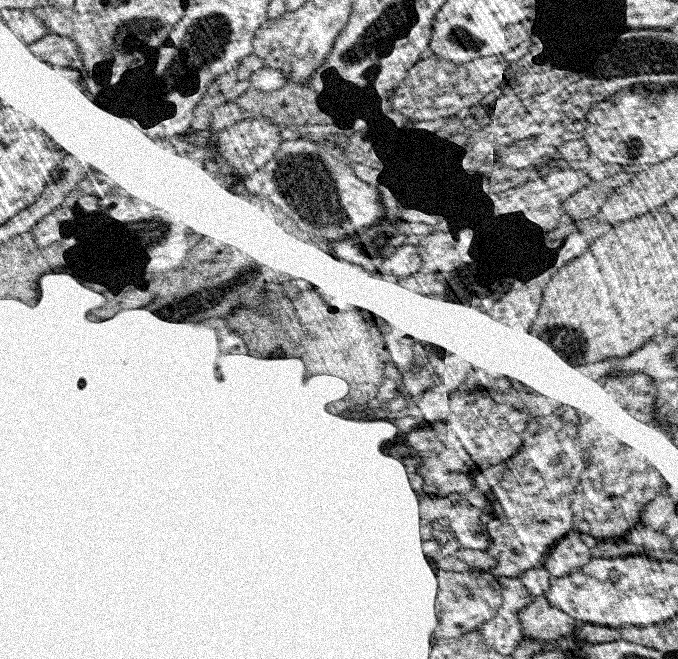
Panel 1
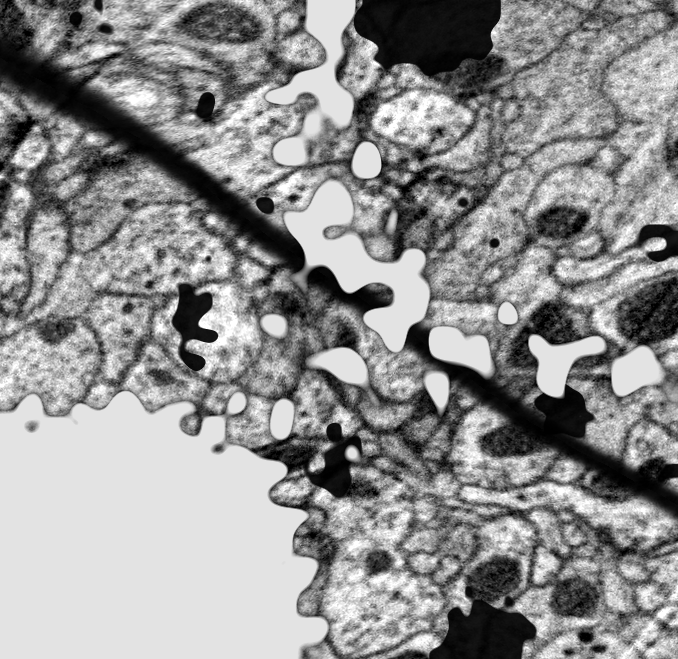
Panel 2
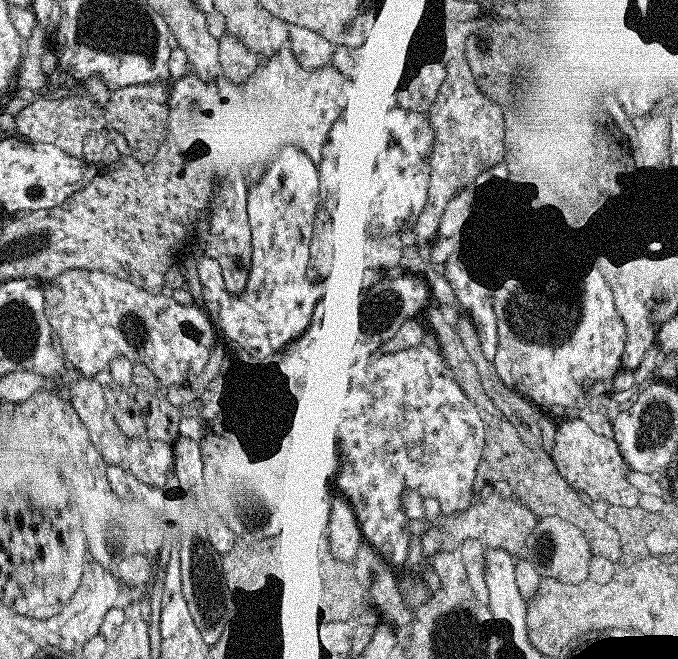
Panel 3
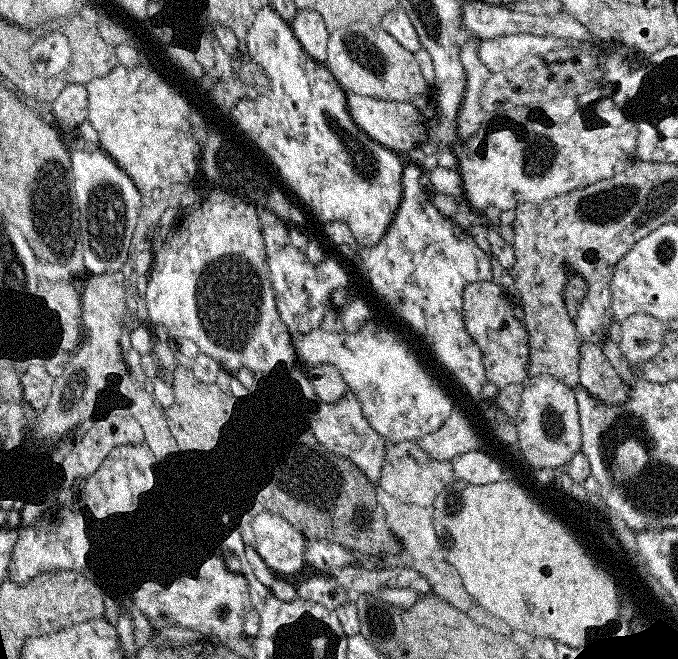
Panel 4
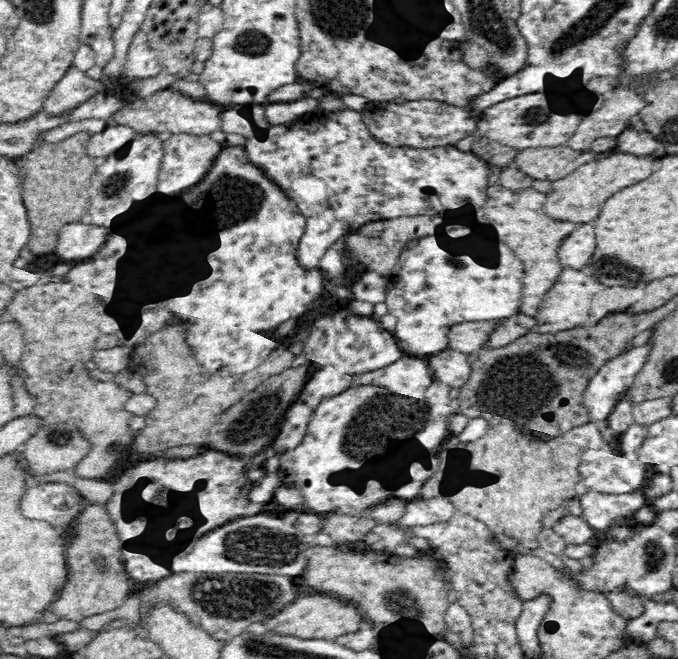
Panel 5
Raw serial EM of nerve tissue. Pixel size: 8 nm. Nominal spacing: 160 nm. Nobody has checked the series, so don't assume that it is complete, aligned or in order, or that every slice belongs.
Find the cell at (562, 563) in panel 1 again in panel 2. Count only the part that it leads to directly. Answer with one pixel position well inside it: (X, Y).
(31, 152)

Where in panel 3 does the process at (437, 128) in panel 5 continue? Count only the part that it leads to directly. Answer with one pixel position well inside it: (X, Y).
(230, 245)

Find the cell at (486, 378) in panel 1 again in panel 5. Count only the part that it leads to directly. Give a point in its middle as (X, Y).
(569, 305)

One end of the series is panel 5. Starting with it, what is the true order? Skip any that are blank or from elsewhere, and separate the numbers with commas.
5, 4, 3, 2, 1

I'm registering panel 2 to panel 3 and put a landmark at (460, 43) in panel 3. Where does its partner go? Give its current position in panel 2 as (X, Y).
(73, 265)

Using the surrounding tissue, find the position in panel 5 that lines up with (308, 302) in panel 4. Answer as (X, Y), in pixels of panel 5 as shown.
(366, 337)

